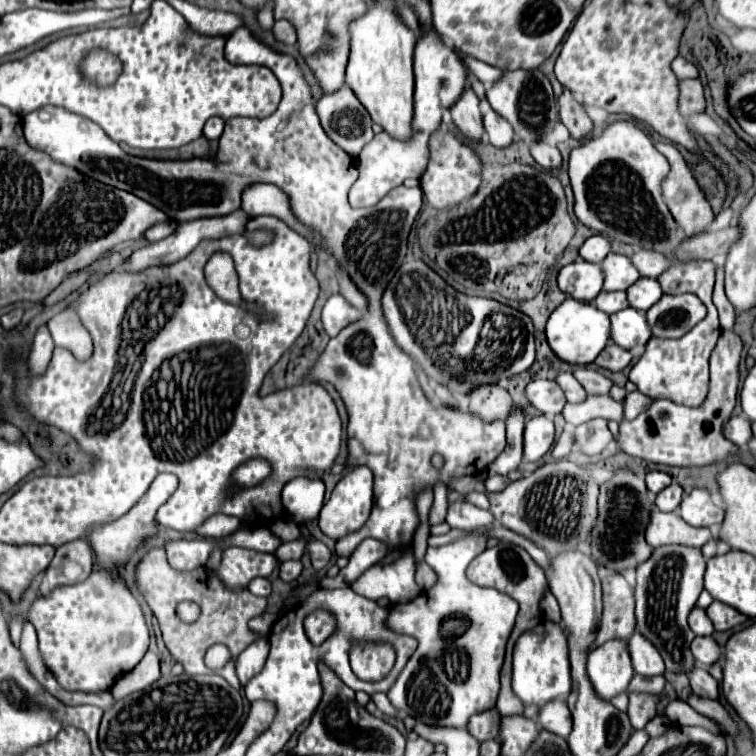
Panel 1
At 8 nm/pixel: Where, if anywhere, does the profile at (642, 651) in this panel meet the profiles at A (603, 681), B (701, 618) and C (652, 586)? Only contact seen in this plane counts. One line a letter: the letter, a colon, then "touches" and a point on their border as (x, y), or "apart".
A: touches (629, 659)
B: apart
C: touches (653, 646)

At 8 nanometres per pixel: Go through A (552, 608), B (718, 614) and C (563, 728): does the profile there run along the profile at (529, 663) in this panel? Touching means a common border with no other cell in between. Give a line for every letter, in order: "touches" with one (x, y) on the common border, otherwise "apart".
A: touches (552, 621)
B: apart
C: touches (552, 700)

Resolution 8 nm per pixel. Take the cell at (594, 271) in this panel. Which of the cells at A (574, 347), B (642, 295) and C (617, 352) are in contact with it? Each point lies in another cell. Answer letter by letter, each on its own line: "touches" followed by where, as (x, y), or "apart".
A: touches (578, 298)
B: apart
C: apart

